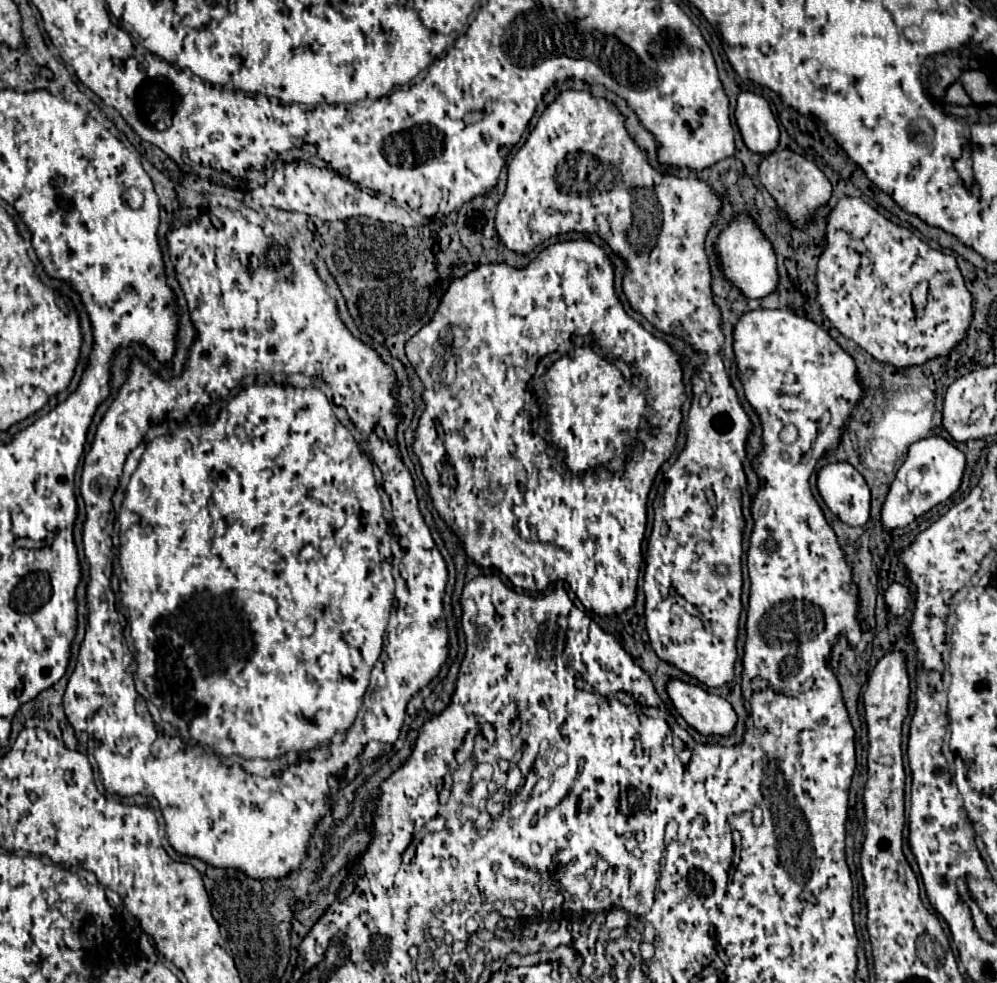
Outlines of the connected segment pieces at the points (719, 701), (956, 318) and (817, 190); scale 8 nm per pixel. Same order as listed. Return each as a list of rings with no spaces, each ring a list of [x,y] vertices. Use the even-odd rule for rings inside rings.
[[[680,680],[668,682],[668,694],[678,714],[700,734],[730,736],[734,732],[738,716],[724,698]]]
[[[844,196],[826,220],[826,248],[818,256],[816,264],[816,298],[822,314],[832,326],[846,338],[854,340],[860,348],[870,352],[876,360],[906,368],[926,364],[932,358],[948,356],[968,334],[972,322],[972,294],[966,288],[966,280],[956,264],[956,258],[932,250],[926,242],[916,238],[908,228],[898,226],[884,218],[876,208],[862,198]],[[928,280],[928,302],[922,316],[914,314],[910,302],[910,290],[918,282]]]
[[[780,150],[780,152],[772,152],[772,154],[764,156],[764,160],[760,164],[760,182],[774,196],[774,200],[784,208],[786,216],[798,226],[808,222],[810,214],[818,206],[822,206],[830,200],[830,192],[832,192],[832,186],[830,186],[828,178],[822,174],[822,170],[814,162],[806,160],[804,156],[800,156],[792,150]]]

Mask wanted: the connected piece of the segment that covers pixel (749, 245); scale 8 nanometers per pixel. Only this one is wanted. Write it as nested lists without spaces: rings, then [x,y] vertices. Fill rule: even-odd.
[[[748,216],[734,218],[730,228],[720,234],[714,250],[722,258],[722,268],[726,276],[742,290],[746,298],[764,298],[776,288],[776,282],[778,282],[776,256],[772,252],[770,242],[762,236],[762,232],[756,228],[752,218]]]

